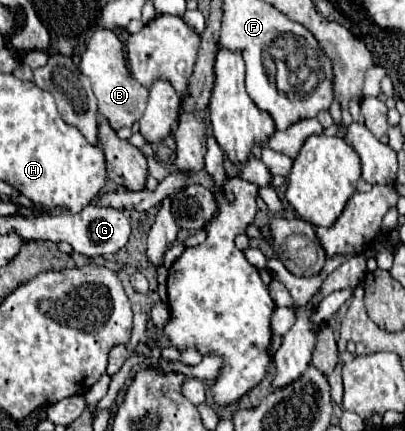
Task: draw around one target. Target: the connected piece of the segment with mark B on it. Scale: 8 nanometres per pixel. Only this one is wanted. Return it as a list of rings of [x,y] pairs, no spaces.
[[[95,30],[91,36],[87,50],[81,54],[79,70],[91,80],[95,98],[99,102],[99,112],[109,120],[113,130],[123,126],[131,128],[135,120],[143,116],[145,102],[147,102],[147,88],[143,88],[127,70],[123,42],[117,38],[113,30]]]

